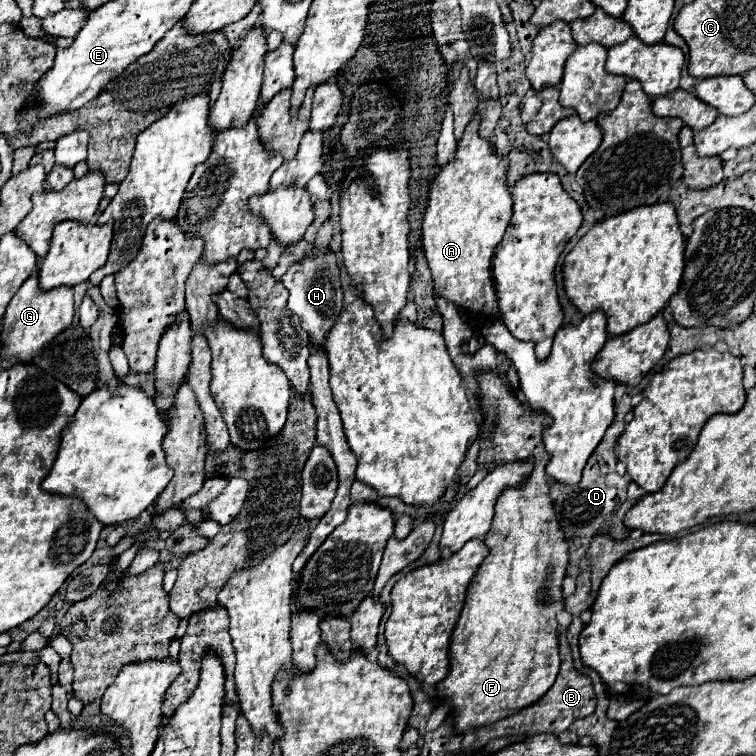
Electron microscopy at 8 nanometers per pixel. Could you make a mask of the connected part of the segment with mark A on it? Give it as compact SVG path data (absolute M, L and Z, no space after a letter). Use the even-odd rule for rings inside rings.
M475 116L467 124L463 138L457 144L455 160L449 162L435 176L435 180L431 184L429 204L427 204L427 212L423 218L421 242L423 242L423 252L427 258L427 264L433 274L437 296L445 298L447 302L455 304L457 308L465 310L467 314L481 316L481 318L497 318L499 308L497 308L497 296L495 296L495 288L493 288L491 260L493 260L497 244L501 242L501 238L505 236L505 230L509 226L509 220L513 214L513 210L511 210L513 202L511 202L511 194L509 194L509 188L505 182L507 162L503 158L499 158L497 152L493 150L493 146L477 134L477 126L479 126L479 116Z

